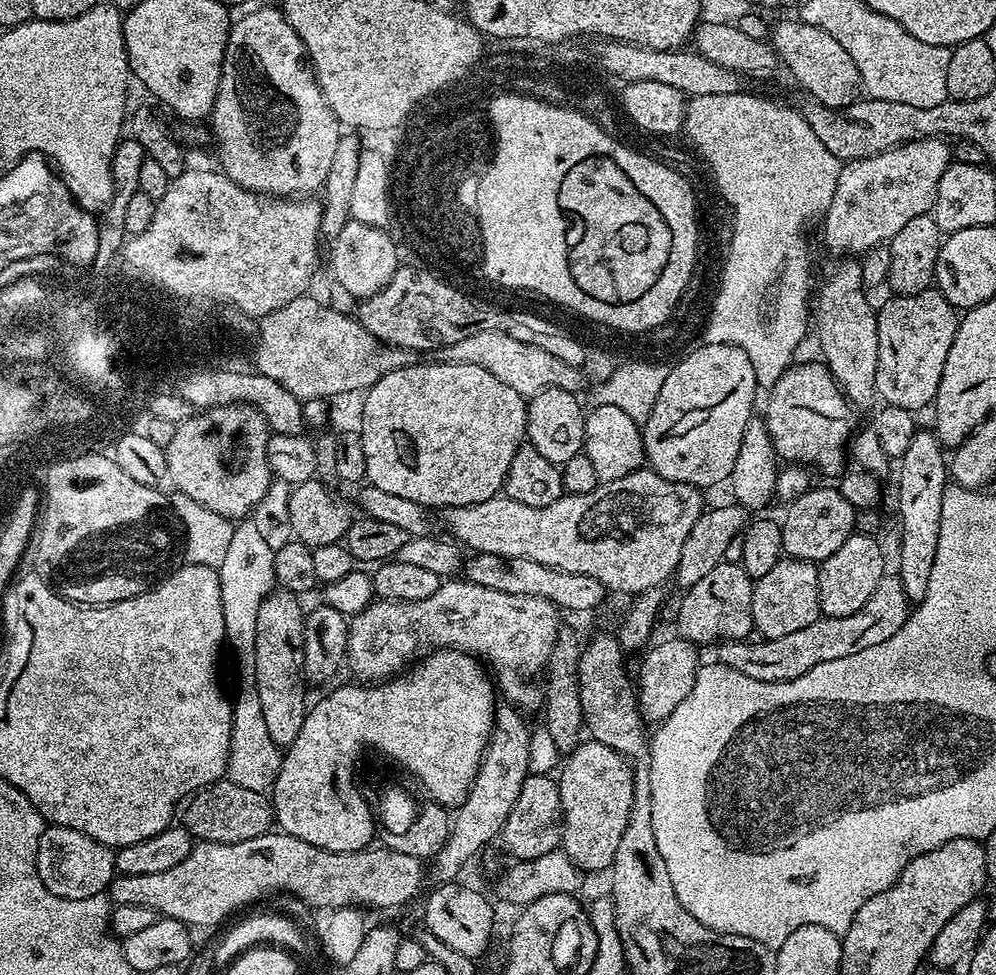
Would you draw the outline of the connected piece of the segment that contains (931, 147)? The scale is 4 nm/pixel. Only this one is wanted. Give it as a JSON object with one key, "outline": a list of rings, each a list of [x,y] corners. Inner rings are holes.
{"outline":[[[927,136],[924,140],[911,140],[882,154],[874,154],[870,158],[847,161],[838,174],[834,198],[822,217],[825,246],[832,252],[844,252],[840,254],[863,254],[874,246],[888,244],[894,238],[894,234],[898,234],[898,230],[906,226],[906,222],[931,213],[938,194],[938,182],[942,182],[942,174],[953,160],[952,149],[947,139]]]}

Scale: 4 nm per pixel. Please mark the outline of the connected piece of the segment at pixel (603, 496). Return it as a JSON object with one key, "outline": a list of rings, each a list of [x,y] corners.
{"outline":[[[643,467],[634,474],[626,474],[626,478],[601,482],[594,490],[590,490],[590,494],[560,496],[558,502],[550,502],[550,506],[522,506],[522,502],[514,502],[509,496],[498,494],[474,506],[443,509],[442,516],[448,527],[447,535],[465,549],[472,548],[468,550],[473,553],[530,558],[530,562],[542,562],[542,566],[547,568],[598,578],[598,582],[602,582],[609,593],[635,594],[673,579],[678,566],[678,554],[682,554],[682,542],[686,542],[690,526],[698,522],[702,511],[700,496],[701,489],[691,484],[675,484]]]}

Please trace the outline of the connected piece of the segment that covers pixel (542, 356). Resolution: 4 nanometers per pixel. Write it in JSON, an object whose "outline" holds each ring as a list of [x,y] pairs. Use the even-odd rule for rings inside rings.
{"outline":[[[477,327],[476,332],[467,338],[444,345],[439,349],[438,356],[446,364],[478,366],[482,370],[487,370],[489,374],[494,374],[494,378],[498,378],[498,382],[506,382],[510,390],[518,390],[518,394],[525,398],[537,396],[547,388],[576,392],[582,375],[581,369],[566,366],[566,362],[554,358],[554,354],[538,350],[538,346],[530,346],[530,342],[510,338],[510,334],[502,334],[502,330],[482,330]]]}

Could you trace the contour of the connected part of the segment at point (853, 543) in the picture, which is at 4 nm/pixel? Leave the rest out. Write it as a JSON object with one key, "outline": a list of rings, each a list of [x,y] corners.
{"outline":[[[852,535],[830,554],[830,558],[819,561],[818,567],[818,602],[820,611],[825,616],[842,618],[846,614],[854,614],[870,598],[874,586],[886,574],[884,568],[884,552],[880,549],[881,541],[875,536]]]}

